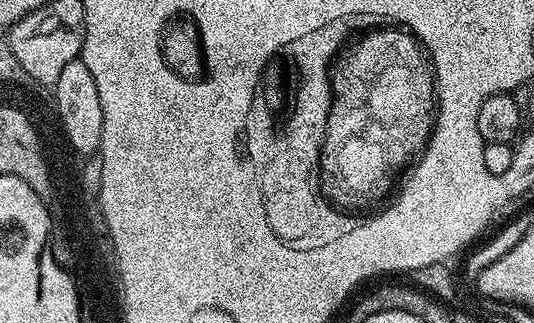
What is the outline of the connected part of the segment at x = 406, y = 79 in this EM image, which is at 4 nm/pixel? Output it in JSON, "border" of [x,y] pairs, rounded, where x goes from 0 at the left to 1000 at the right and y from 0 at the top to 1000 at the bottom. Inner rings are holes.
{"border":[[[736,77],[715,84],[721,84],[715,96],[691,96],[678,121],[663,133],[659,124],[620,207],[616,359],[597,483],[601,598],[625,641],[648,641],[654,659],[684,653],[712,616],[730,613],[728,588],[745,576],[755,533],[796,464],[818,353],[811,214],[788,136],[757,90]]]}

